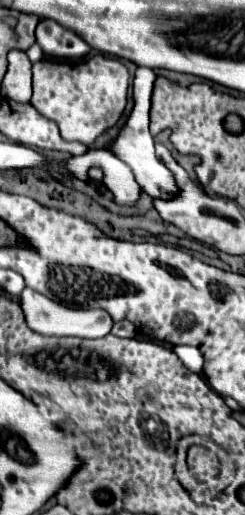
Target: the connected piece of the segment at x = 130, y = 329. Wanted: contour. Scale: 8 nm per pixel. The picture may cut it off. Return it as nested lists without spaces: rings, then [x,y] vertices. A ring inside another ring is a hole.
[[[123,320],[114,323],[111,333],[121,338],[132,338],[136,336],[137,330],[134,324]]]

